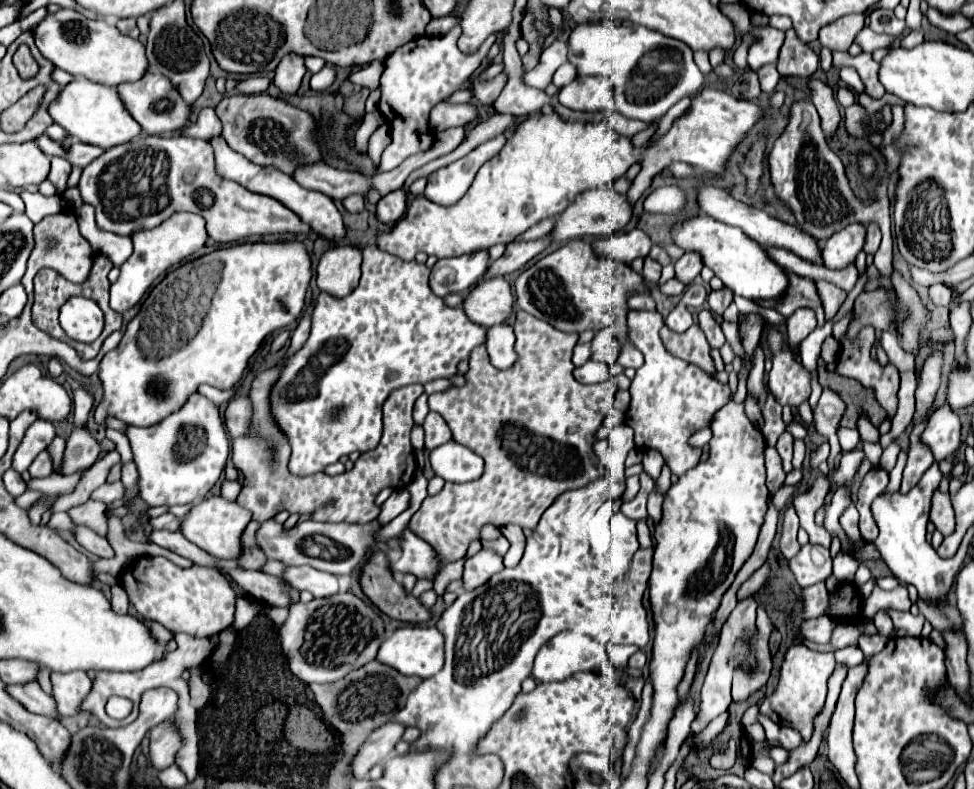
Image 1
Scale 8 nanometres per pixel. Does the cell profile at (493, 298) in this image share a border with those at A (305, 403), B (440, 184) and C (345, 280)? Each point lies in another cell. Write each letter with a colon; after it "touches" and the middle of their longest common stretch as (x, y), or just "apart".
A: touches (473, 321)
B: apart
C: apart

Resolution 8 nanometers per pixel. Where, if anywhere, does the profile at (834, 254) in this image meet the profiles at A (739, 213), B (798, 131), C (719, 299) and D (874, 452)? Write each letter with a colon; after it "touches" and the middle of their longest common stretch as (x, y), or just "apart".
A: touches (821, 254)
B: touches (845, 227)
C: apart
D: apart

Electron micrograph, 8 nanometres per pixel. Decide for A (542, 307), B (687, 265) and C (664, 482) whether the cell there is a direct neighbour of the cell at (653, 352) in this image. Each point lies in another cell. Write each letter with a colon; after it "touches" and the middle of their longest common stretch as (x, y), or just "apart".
A: touches (633, 343)
B: apart
C: touches (668, 467)

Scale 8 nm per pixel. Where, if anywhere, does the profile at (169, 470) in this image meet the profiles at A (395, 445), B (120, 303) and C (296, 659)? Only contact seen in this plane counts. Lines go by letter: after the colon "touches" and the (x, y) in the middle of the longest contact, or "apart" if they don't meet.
A: touches (231, 449)
B: apart
C: apart

